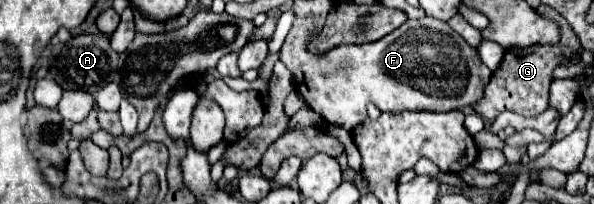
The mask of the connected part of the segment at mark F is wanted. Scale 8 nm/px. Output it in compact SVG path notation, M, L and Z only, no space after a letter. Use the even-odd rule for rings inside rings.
M306 17L306 19L296 19L286 41L284 41L284 51L280 51L280 61L292 71L294 75L294 81L296 81L296 89L300 91L300 95L304 97L306 105L316 111L324 121L328 121L330 125L336 125L336 127L342 127L346 131L350 131L354 125L362 123L366 119L366 103L372 101L374 105L378 105L380 111L390 111L390 113L402 113L402 111L454 111L454 109L462 109L466 105L474 105L474 101L482 99L482 93L484 93L484 87L486 87L486 81L490 81L490 69L480 61L478 57L478 51L474 47L470 47L460 35L456 35L454 29L450 29L446 23L442 21L434 21L432 17L422 17L422 19L416 19L416 21L406 21L402 27L398 27L396 31L392 31L390 35L382 37L380 41L374 41L374 43L366 43L366 45L342 45L338 49L332 49L330 53L324 53L324 55L312 55L304 49L308 37L314 37L317 35L314 23L312 23L312 17Z

